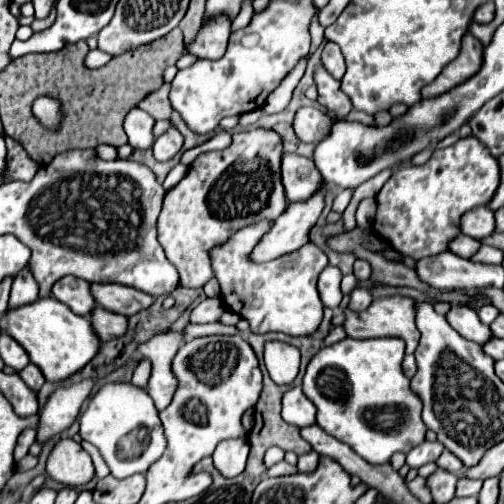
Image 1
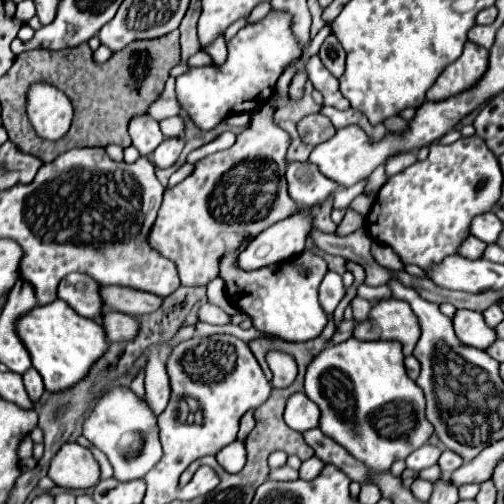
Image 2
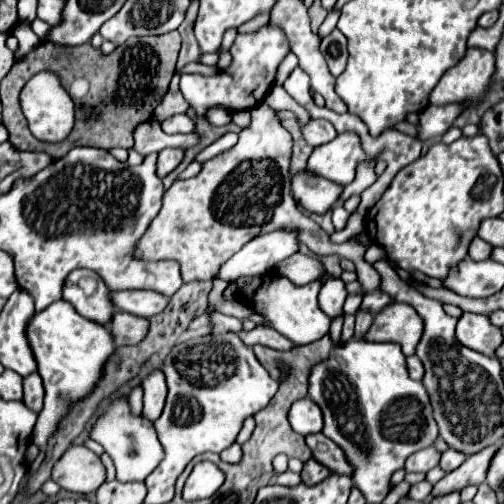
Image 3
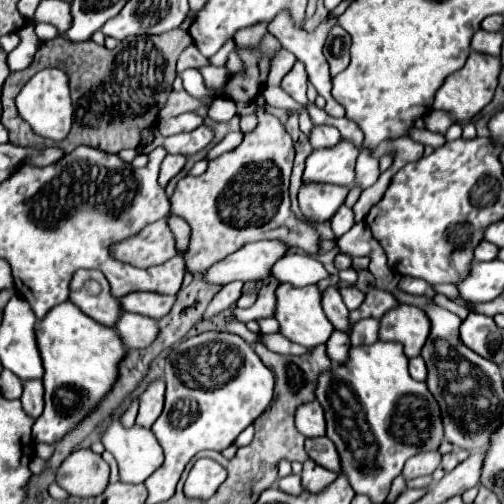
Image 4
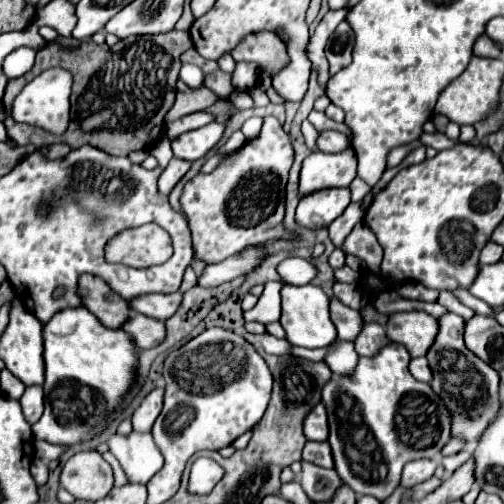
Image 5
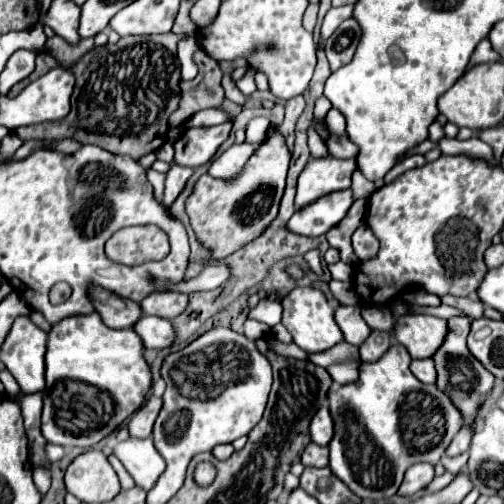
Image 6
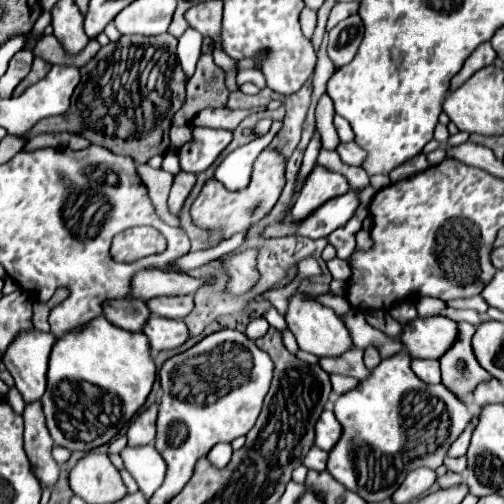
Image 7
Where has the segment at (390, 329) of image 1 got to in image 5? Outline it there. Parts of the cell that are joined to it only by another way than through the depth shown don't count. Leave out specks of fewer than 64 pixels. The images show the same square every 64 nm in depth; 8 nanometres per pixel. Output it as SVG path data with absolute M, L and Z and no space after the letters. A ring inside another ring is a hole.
M396 312L386 324L386 334L404 344L412 358L426 356L438 336L438 320L426 312Z

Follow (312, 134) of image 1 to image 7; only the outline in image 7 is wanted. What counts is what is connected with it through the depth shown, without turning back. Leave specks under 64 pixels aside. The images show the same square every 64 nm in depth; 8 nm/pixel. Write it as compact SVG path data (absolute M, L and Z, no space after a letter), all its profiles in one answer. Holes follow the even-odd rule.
M348 142L348 144L340 144L340 148L336 150L342 158L342 162L346 162L348 166L362 166L366 160L366 152L356 144L356 142Z

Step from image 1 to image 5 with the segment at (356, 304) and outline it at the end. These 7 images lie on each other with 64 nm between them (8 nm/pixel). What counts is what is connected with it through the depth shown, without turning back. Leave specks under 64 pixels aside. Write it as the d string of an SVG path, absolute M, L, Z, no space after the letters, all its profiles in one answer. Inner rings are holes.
M364 324L364 330L360 332L360 336L354 342L356 352L360 356L370 356L370 358L376 356L388 344L390 344L390 340L386 336L384 326L380 326L380 324Z

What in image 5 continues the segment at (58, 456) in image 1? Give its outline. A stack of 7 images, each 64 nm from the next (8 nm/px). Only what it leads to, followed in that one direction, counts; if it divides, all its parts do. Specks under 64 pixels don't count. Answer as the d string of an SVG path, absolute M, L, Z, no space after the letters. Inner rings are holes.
M78 452L62 468L60 484L76 500L98 502L114 488L114 474L100 452Z

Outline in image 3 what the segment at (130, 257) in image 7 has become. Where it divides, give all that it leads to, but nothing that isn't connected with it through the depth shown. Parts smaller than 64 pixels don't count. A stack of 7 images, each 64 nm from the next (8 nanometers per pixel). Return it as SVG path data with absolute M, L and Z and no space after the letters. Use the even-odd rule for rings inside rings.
M266 104L250 110L252 122L240 132L234 148L218 154L202 164L202 172L190 180L176 180L164 194L164 206L152 220L144 236L134 246L134 256L140 260L176 260L180 262L184 282L210 280L216 268L236 254L256 236L288 230L298 232L298 242L308 246L316 256L338 254L356 264L358 282L366 292L380 286L378 272L364 262L366 248L354 240L330 244L328 234L308 216L300 214L290 192L290 158L292 136L280 124L276 112Z

